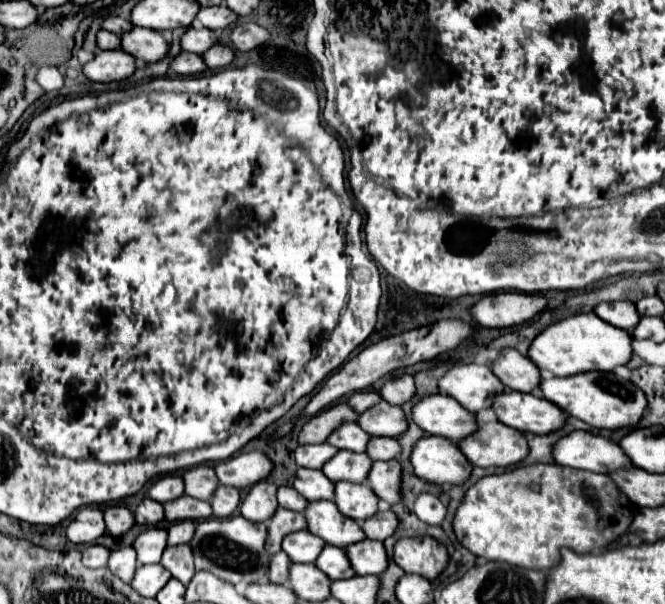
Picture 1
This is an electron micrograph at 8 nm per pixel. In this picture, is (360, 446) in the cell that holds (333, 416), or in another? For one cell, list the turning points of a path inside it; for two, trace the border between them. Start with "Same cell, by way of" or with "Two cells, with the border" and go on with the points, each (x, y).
Two cells, with the border (327, 442), (328, 437), (334, 431), (337, 431), (340, 425), (343, 425), (344, 423), (358, 424)

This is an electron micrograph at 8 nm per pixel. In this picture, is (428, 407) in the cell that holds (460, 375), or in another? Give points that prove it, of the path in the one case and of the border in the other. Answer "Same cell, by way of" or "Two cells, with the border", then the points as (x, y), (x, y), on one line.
Two cells, with the border (441, 393), (453, 397), (462, 404), (462, 407), (479, 415)

